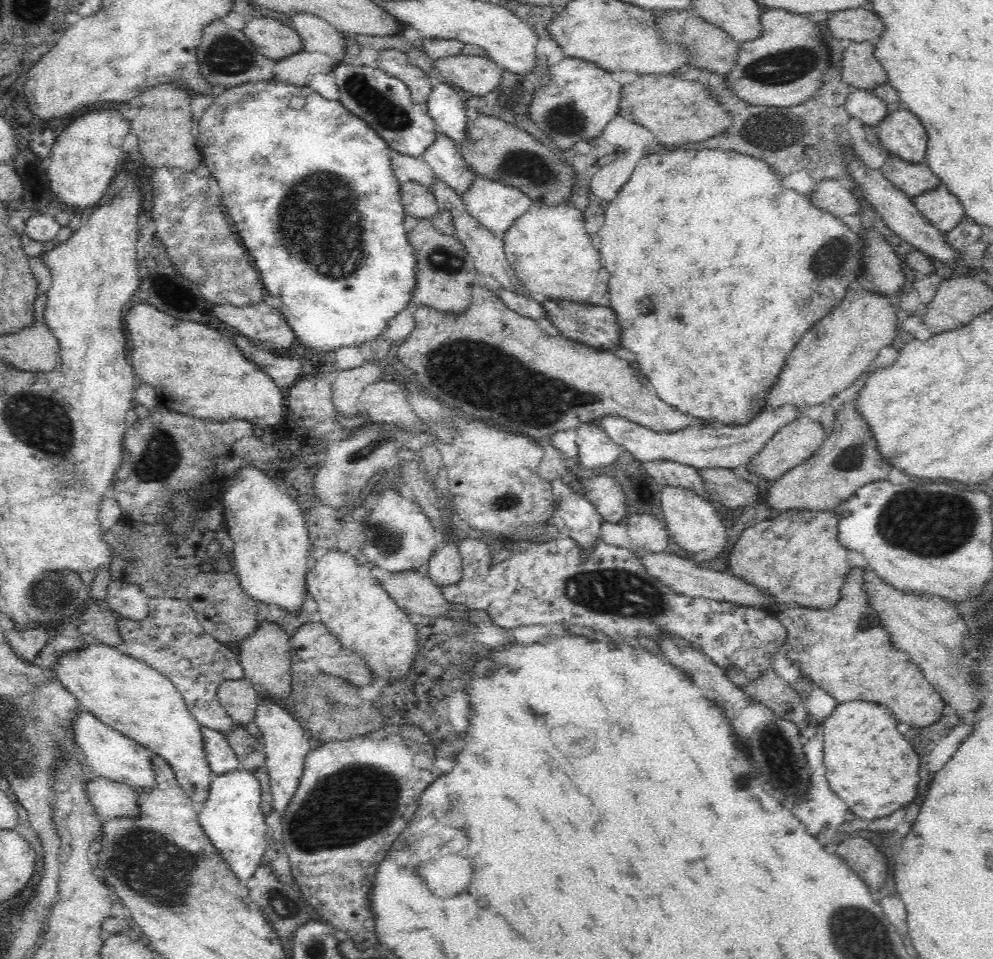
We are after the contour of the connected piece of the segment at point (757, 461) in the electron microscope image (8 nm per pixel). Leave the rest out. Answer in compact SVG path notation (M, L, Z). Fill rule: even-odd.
M804 413L789 425L784 425L767 442L764 450L749 462L747 470L755 475L764 476L765 481L773 482L786 474L786 471L812 457L819 450L826 437L827 433L822 424L818 423L818 419L813 419L808 413Z

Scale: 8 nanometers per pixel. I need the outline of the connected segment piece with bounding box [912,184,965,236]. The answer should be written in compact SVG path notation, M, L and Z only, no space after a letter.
M944 184L912 199L918 212L944 236L965 217L962 205Z

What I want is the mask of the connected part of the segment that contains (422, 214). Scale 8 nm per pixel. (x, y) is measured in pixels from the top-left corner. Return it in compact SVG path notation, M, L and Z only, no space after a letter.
M414 182L401 184L401 203L405 214L417 219L430 220L439 211L434 193L428 187Z

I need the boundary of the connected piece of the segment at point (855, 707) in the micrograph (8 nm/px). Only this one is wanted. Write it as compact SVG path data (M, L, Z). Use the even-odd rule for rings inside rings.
M852 700L842 702L838 708L828 716L824 722L824 766L826 766L826 778L830 782L830 788L850 806L850 812L859 818L872 820L892 814L894 810L900 810L904 804L912 802L918 794L918 782L920 782L920 753L906 740L898 728L896 720L884 706L876 702L864 702L864 700Z

